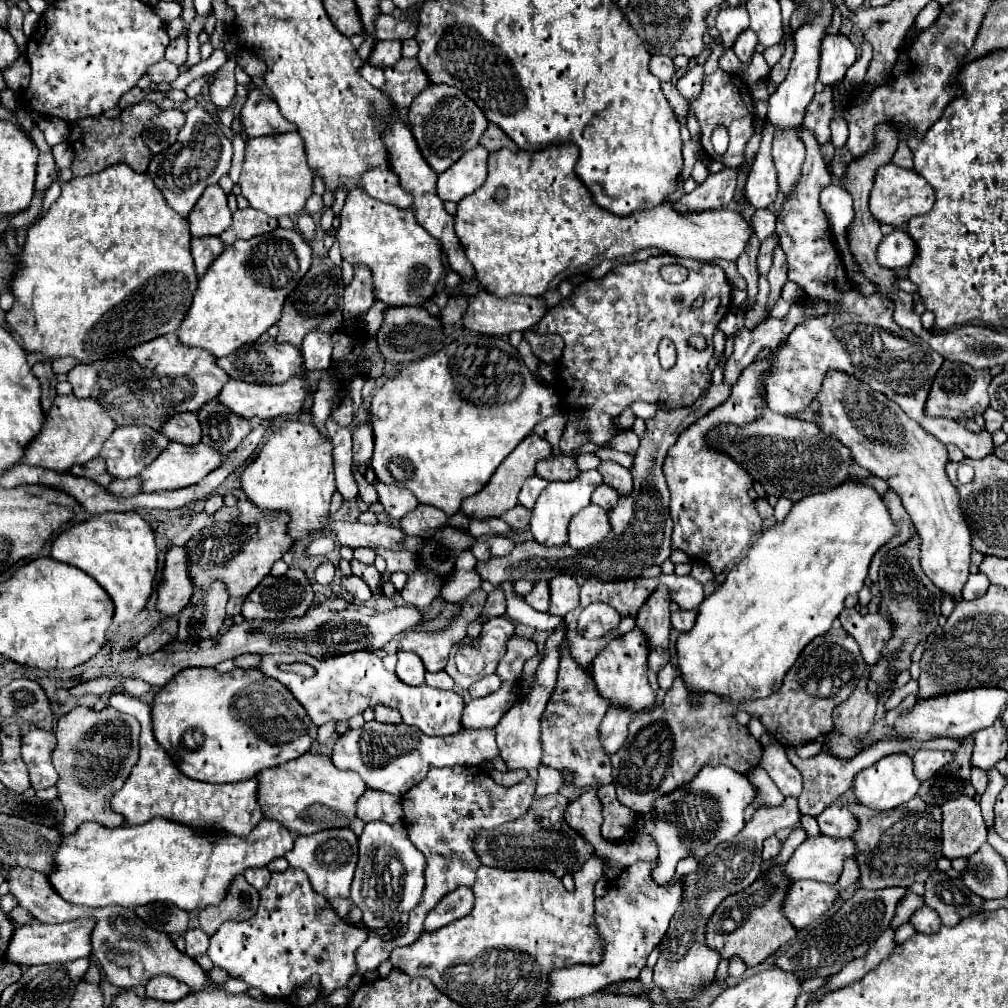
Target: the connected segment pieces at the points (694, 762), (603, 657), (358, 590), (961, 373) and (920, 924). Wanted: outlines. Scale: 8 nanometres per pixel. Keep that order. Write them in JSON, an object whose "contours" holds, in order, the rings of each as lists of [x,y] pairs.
{"contours":[[[[676,676],[672,688],[666,692],[664,704],[648,714],[636,716],[624,746],[612,756],[612,776],[620,802],[644,814],[652,808],[654,798],[690,782],[706,764],[724,764],[742,774],[754,770],[762,756],[762,744],[746,726],[742,728],[736,722],[734,714],[736,710],[732,706],[708,692],[702,692],[698,704],[692,704],[684,678]]],[[[634,628],[628,634],[614,638],[592,664],[592,678],[596,682],[600,696],[608,698],[612,706],[626,708],[632,714],[640,714],[646,708],[652,708],[656,702],[656,692],[650,688],[646,678],[648,672],[648,668],[644,666],[646,654],[648,654],[648,644],[644,642],[644,634],[640,634],[640,630]]],[[[358,576],[342,578],[342,586],[344,586],[346,592],[350,592],[358,600],[368,600],[372,596],[372,590],[368,588],[368,584],[362,578],[358,578]]],[[[944,360],[940,366],[934,384],[930,388],[930,396],[926,402],[928,416],[944,416],[952,420],[970,420],[976,414],[982,414],[988,406],[988,386],[990,386],[990,372],[988,370],[974,370],[964,362],[950,362]]],[[[922,906],[920,910],[916,910],[910,918],[910,924],[920,934],[934,934],[942,926],[940,918],[936,918],[936,912],[928,910],[928,906]]]]}

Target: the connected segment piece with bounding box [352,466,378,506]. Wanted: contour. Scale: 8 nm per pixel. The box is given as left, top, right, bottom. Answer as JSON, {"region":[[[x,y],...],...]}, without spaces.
{"region":[[[352,466],[352,474],[354,474],[354,480],[356,480],[356,484],[358,484],[360,500],[364,500],[368,506],[374,504],[374,502],[378,502],[378,500],[376,500],[376,490],[374,490],[374,486],[372,486],[362,474],[358,474],[358,472],[354,470],[354,466]]]}

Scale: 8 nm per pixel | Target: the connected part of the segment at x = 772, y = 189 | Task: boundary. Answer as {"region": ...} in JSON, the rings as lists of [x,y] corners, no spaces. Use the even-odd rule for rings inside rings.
{"region":[[[762,144],[756,154],[752,172],[744,186],[744,198],[752,208],[768,208],[778,194],[776,168],[770,156],[770,144]]]}

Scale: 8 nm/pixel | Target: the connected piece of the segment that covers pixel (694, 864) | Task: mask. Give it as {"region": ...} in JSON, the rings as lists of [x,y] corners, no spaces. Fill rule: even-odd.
{"region":[[[684,858],[682,862],[680,862],[680,866],[678,866],[678,870],[676,870],[675,876],[670,882],[663,884],[663,886],[668,886],[674,883],[682,874],[694,874],[694,872],[698,872],[700,868],[698,868],[700,864],[698,864],[698,860],[696,858]]]}

